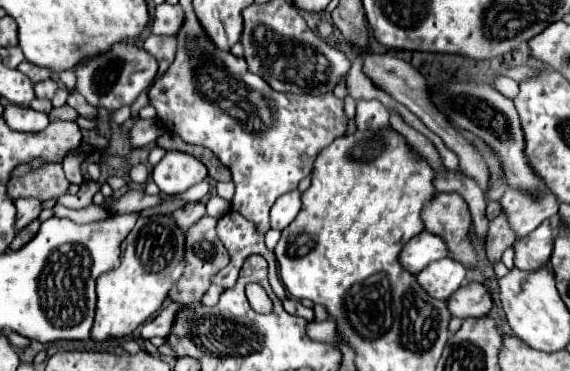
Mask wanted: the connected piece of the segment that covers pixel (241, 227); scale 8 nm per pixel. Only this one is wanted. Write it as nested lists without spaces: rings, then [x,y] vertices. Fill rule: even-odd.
[[[228,211],[218,221],[218,237],[224,241],[228,253],[230,253],[230,265],[222,269],[216,277],[212,277],[212,283],[218,283],[222,287],[234,287],[238,279],[238,271],[244,265],[244,259],[252,253],[262,255],[266,261],[272,261],[272,289],[280,301],[286,299],[286,289],[278,277],[278,265],[272,251],[264,245],[264,235],[252,225],[252,221],[240,217],[240,213]]]

